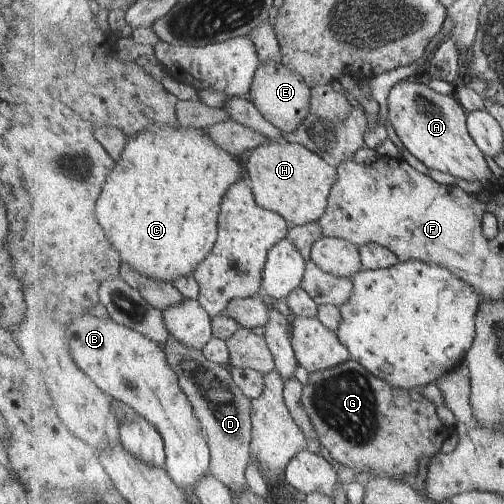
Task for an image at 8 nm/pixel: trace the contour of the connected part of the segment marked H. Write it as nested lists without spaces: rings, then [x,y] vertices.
[[[273,140],[252,150],[246,164],[257,204],[284,216],[291,226],[319,221],[325,214],[338,169],[310,148],[287,140]]]

